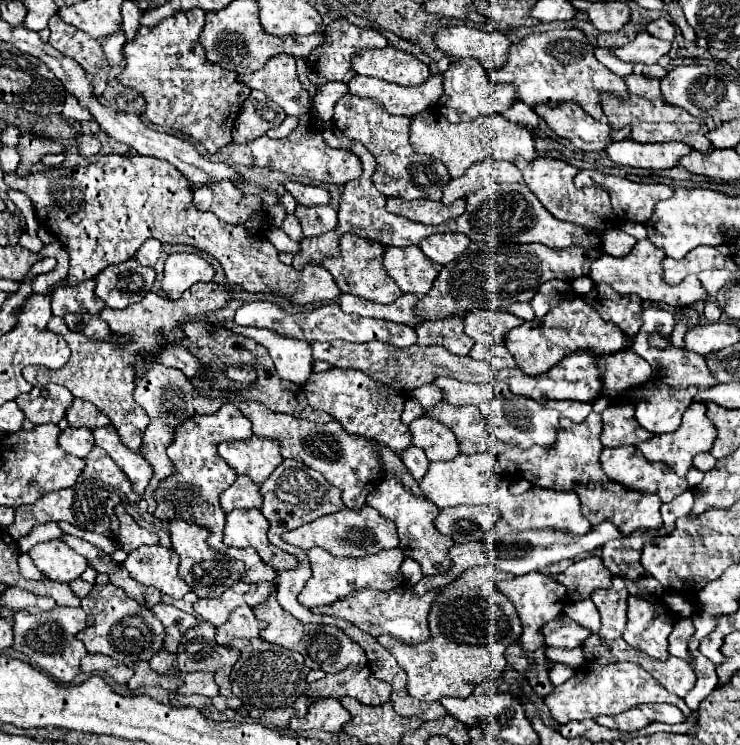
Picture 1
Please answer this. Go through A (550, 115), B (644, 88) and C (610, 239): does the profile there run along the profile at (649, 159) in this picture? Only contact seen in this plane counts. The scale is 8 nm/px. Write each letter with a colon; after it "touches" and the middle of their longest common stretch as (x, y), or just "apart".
A: touches (614, 141)
B: touches (661, 142)
C: apart

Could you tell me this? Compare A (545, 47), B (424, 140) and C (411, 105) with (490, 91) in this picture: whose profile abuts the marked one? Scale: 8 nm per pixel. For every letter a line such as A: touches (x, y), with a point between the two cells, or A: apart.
A: touches (503, 83)
B: touches (464, 121)
C: touches (442, 91)

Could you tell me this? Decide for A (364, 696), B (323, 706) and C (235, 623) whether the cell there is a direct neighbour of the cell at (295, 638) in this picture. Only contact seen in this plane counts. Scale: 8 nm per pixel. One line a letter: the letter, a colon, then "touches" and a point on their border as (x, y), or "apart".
A: touches (346, 667)
B: apart
C: touches (260, 620)

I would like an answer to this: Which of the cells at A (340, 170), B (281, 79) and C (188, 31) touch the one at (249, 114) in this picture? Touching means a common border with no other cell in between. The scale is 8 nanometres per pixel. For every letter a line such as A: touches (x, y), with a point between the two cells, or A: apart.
A: touches (248, 141)
B: touches (271, 99)
C: touches (238, 115)

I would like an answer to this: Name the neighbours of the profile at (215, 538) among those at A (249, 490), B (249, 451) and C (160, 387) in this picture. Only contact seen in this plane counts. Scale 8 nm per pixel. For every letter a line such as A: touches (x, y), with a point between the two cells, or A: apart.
A: touches (221, 493)
B: touches (224, 459)
C: touches (171, 458)

